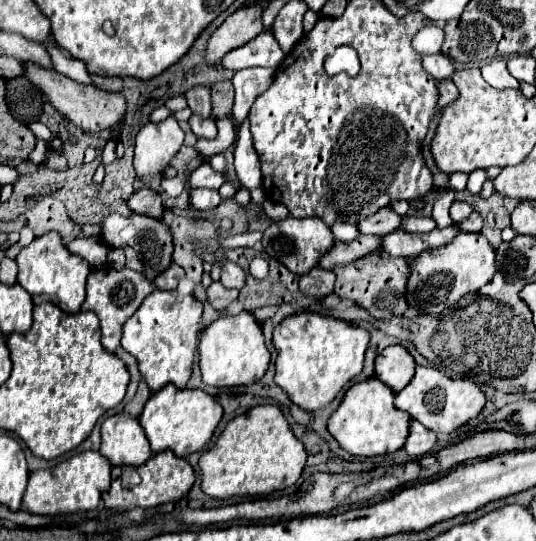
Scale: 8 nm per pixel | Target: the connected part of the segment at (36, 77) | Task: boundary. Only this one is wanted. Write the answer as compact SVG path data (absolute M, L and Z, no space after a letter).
M24 61L22 65L24 65L24 75L28 77L28 81L46 95L46 99L52 103L52 107L58 109L66 119L70 119L74 125L78 125L86 133L98 133L102 129L116 127L118 121L122 119L122 115L126 113L126 99L120 93L102 91L94 85L82 85L82 83L58 73L56 69L46 69L32 61Z

